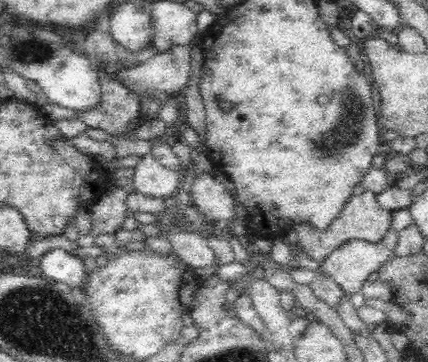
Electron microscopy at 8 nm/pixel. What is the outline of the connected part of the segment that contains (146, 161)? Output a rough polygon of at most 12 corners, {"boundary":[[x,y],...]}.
{"boundary":[[147,153],[135,164],[135,191],[175,197],[179,173]]}

